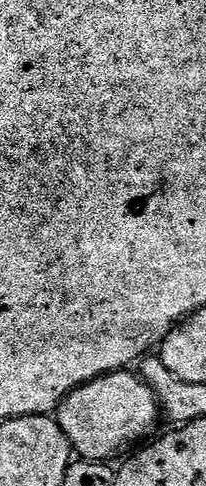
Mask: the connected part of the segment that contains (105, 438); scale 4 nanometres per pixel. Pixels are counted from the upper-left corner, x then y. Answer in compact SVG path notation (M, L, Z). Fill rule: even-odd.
M124 369L115 374L100 376L76 388L58 407L56 420L68 436L73 453L79 459L106 462L113 454L120 453L125 446L138 441L141 443L155 433L154 425L160 419L158 399L137 373L130 373L134 372Z

